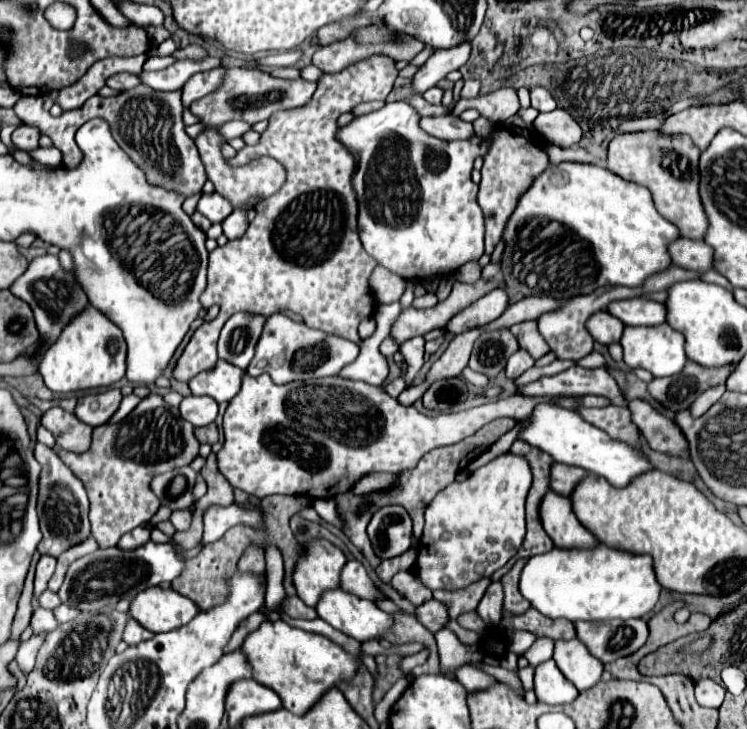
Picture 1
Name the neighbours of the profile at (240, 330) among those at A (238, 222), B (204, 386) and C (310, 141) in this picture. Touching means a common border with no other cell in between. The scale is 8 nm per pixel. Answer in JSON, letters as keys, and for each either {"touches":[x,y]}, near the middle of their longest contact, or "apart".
{"A":"apart","B":{"touches":[232,363]},"C":{"touches":[246,311]}}

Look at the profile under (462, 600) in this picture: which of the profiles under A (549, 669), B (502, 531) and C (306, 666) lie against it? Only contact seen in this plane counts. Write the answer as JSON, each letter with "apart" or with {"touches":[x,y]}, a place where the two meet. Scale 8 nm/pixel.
{"A":"apart","B":{"touches":[461,587]},"C":"apart"}

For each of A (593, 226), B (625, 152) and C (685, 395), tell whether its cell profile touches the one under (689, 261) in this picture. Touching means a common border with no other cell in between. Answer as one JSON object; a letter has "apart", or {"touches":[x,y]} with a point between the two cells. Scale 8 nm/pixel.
{"A":{"touches":[669,252]},"B":{"touches":[692,239]},"C":"apart"}

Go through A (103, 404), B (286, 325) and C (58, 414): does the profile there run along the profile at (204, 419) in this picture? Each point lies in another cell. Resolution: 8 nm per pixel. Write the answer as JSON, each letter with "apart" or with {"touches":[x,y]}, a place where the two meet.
{"A":"apart","B":"apart","C":"apart"}

